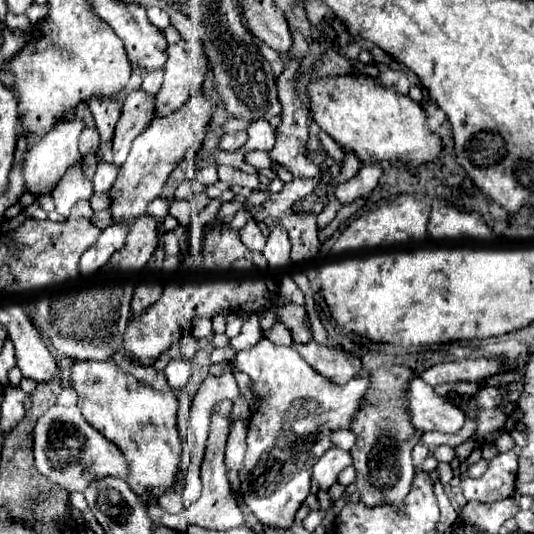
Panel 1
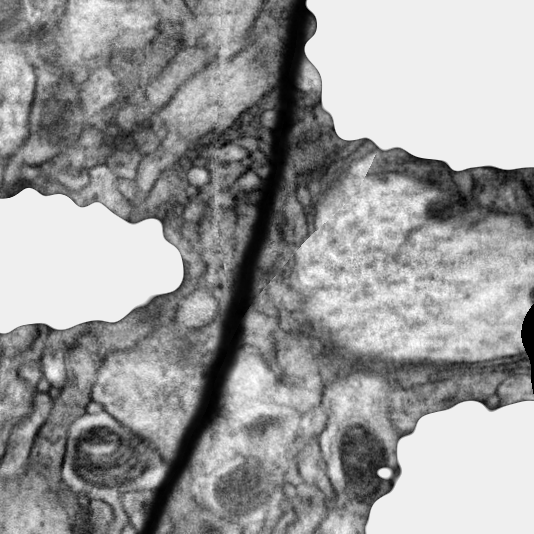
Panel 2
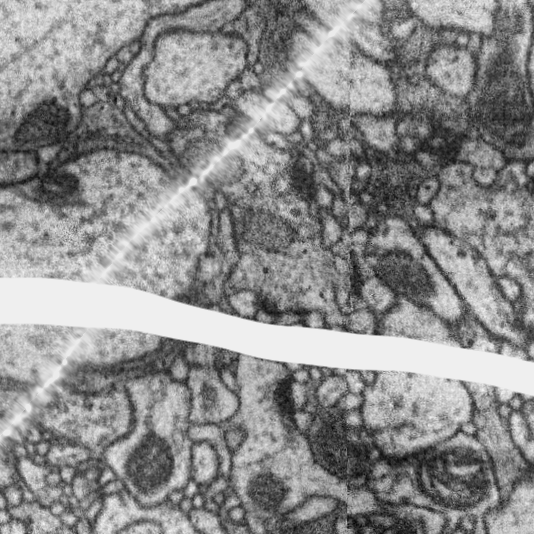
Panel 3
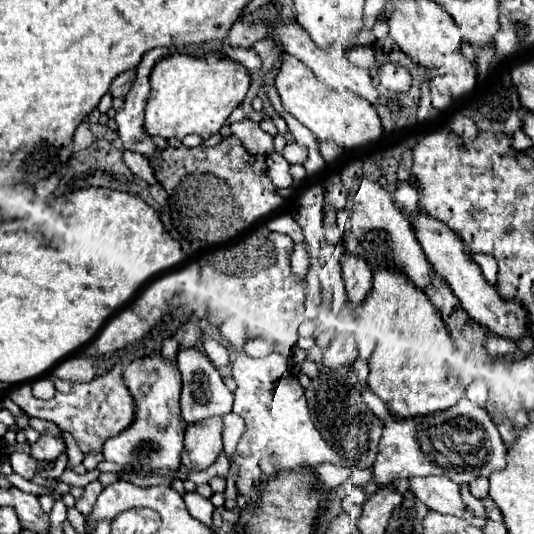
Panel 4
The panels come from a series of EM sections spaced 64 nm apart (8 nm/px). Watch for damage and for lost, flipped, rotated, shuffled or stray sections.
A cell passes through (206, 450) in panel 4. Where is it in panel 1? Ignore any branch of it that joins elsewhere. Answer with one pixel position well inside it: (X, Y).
(324, 472)

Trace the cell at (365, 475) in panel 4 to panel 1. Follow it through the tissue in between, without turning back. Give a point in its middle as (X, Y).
(296, 411)

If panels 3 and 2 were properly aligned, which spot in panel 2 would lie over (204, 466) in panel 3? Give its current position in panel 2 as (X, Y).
(307, 457)

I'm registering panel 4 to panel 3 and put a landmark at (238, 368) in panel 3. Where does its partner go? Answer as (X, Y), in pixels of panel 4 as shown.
(230, 364)

